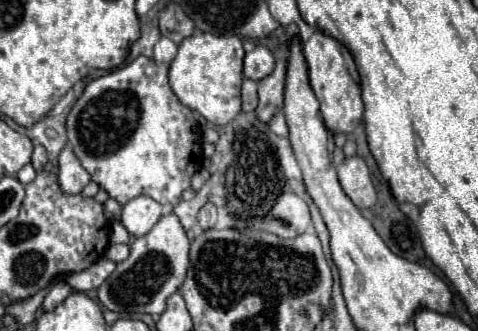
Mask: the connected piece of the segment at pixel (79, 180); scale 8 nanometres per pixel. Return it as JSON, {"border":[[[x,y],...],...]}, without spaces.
{"border":[[[71,146],[63,148],[63,152],[59,156],[59,186],[61,186],[61,190],[67,194],[77,194],[87,186],[89,178],[91,178],[89,172],[81,166],[73,148]]]}

